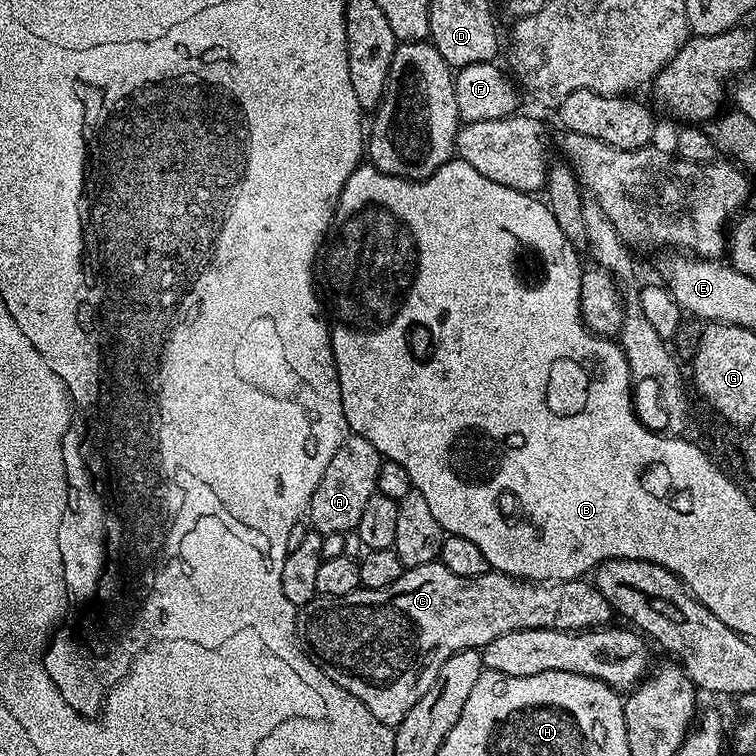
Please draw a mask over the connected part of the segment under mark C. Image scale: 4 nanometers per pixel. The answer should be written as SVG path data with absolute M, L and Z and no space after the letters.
M433 562L405 568L398 582L389 588L359 587L342 598L321 596L311 600L296 613L296 638L300 647L334 683L354 694L378 722L395 726L414 710L414 702L430 690L446 658L467 648L484 648L486 642L494 642L494 638L514 630L549 628L582 632L585 628L605 627L613 616L608 600L596 589L595 583L584 578L533 582L491 570L480 576L459 576L446 570L444 564Z

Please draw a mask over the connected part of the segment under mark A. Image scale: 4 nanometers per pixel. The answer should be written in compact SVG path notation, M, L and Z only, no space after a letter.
M349 434L345 438L342 446L338 446L338 454L334 454L334 458L330 458L330 466L326 466L326 474L322 474L322 482L318 482L318 490L314 490L312 500L308 504L306 520L311 531L319 532L321 536L325 537L339 532L348 534L356 529L358 518L362 518L362 510L366 506L366 502L370 502L370 498L377 495L376 483L381 459L380 452L374 450L374 446L370 446L370 442L366 442L366 438L355 434Z

